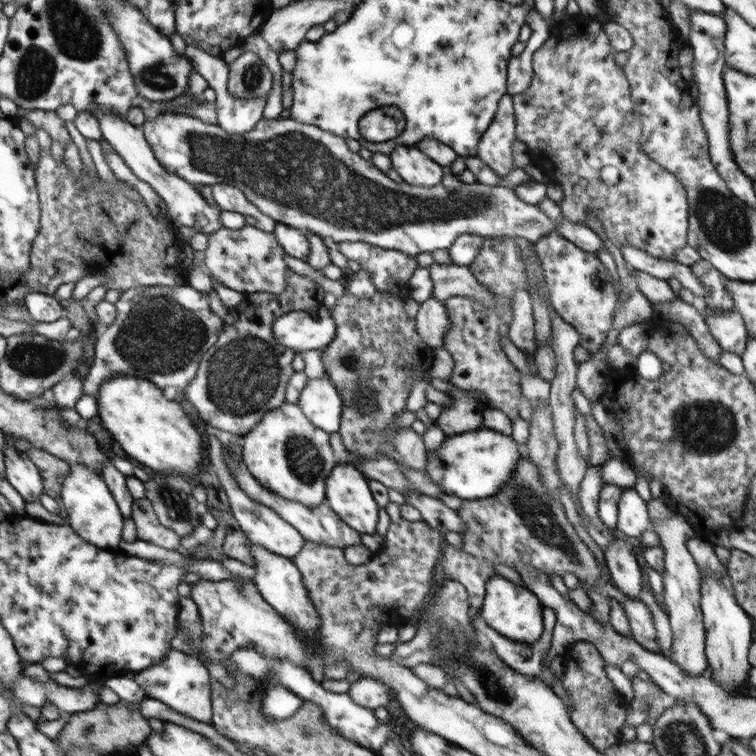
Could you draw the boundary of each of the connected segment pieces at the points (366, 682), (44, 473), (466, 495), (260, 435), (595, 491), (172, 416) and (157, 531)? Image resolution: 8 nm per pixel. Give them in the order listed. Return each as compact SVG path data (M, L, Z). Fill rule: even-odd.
M363 676L352 682L347 693L356 704L372 710L379 706L386 707L390 700L394 698L383 680L370 676Z
M32 448L26 453L40 472L45 493L55 499L61 498L64 478L71 470L67 462L42 449Z
M482 428L447 437L438 450L427 451L426 474L440 485L443 494L458 496L464 500L478 500L496 494L512 480L524 447L510 434Z
M284 402L280 405L280 409L266 412L260 422L248 434L240 436L239 439L243 446L242 461L250 475L262 487L275 492L286 500L295 500L306 506L318 506L324 502L325 481L336 466L336 457L330 447L329 433L316 428L296 404Z
M602 466L590 467L586 470L586 475L580 484L578 498L582 510L585 512L587 519L596 526L605 526L601 521L597 510L599 510L599 497L602 488L602 475L600 475Z
M115 376L103 382L96 396L98 416L104 428L140 466L152 472L177 474L184 478L208 469L202 463L206 457L202 433L198 432L182 406L175 400L167 400L163 390L152 382L134 376Z
M146 497L133 502L131 519L136 525L138 539L166 550L176 550L181 545L181 536L160 524L152 503Z

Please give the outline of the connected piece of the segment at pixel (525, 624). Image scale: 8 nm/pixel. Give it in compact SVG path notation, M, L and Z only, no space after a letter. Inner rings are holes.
M496 574L486 583L486 596L479 611L486 625L496 632L514 642L531 645L542 636L543 608L540 599L530 589Z

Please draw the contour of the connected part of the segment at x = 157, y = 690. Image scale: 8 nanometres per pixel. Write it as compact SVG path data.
M170 649L159 665L130 674L144 692L152 698L163 702L176 712L202 723L212 720L211 677L204 663L194 655L187 655L176 649Z

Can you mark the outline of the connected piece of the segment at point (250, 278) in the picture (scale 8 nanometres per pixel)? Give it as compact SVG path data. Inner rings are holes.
M246 225L238 230L222 227L208 235L209 243L205 250L205 271L213 278L223 283L224 286L237 290L243 294L258 291L279 295L286 290L286 269L284 263L285 250L279 245L272 232L264 232L259 225Z

